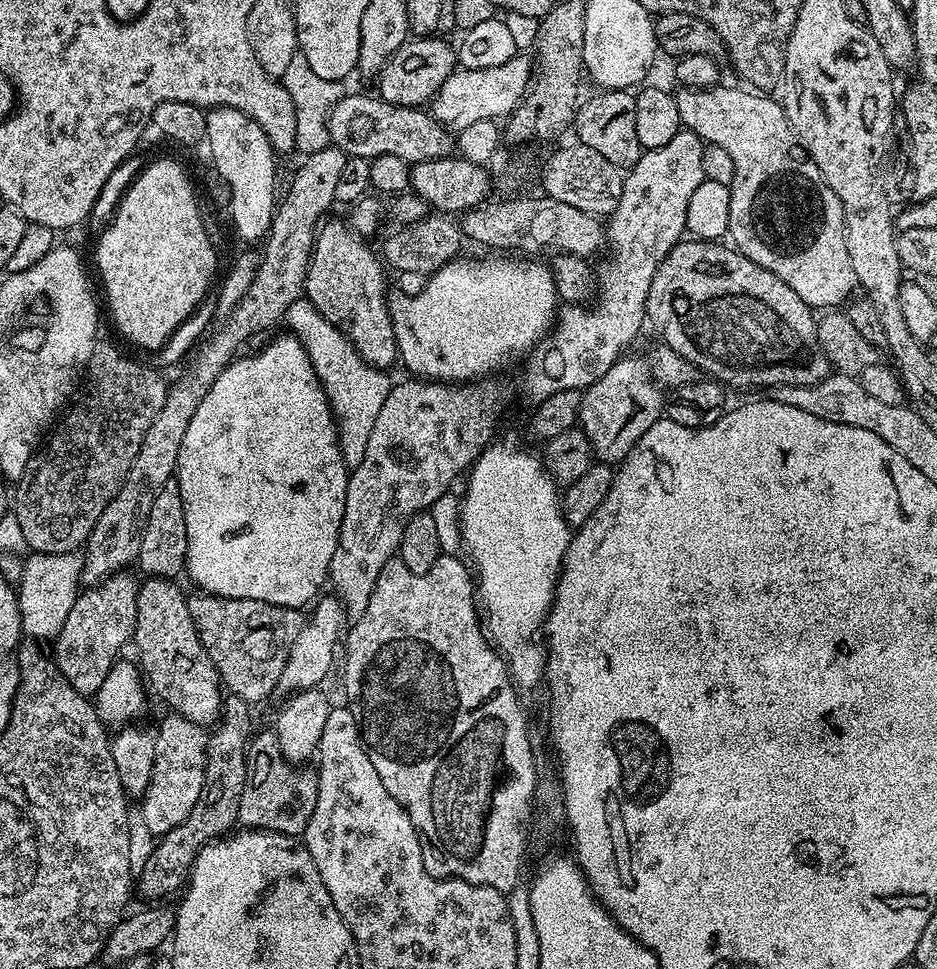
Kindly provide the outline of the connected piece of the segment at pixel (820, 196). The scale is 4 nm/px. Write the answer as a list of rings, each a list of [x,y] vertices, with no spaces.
[[[724,87],[680,88],[675,97],[681,125],[708,144],[722,146],[722,150],[734,158],[728,223],[731,243],[736,251],[750,258],[750,262],[770,270],[770,274],[778,274],[778,278],[782,278],[782,282],[786,282],[786,286],[790,286],[790,290],[794,290],[809,308],[832,310],[843,305],[857,291],[858,285],[854,266],[850,266],[850,250],[846,250],[844,211],[838,194],[830,190],[818,166],[808,159],[808,152],[792,133],[779,99],[771,100],[768,97],[771,95],[743,87]]]

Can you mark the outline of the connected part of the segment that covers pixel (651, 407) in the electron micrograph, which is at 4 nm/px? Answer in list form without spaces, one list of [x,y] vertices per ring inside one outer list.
[[[625,354],[610,366],[610,370],[606,370],[606,374],[602,374],[602,378],[598,378],[598,382],[583,389],[578,427],[586,434],[593,457],[609,466],[616,466],[626,458],[626,454],[630,454],[638,438],[642,438],[654,422],[662,419],[665,408],[665,393],[652,375],[649,361]]]

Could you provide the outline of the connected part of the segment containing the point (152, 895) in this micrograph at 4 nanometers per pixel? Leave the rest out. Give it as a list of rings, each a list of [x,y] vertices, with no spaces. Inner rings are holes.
[[[228,694],[222,700],[222,715],[218,723],[211,729],[206,750],[206,778],[202,786],[202,794],[198,794],[198,802],[194,802],[194,810],[186,814],[186,819],[178,822],[174,830],[170,830],[165,836],[156,840],[154,850],[150,858],[146,860],[146,866],[138,870],[138,892],[145,896],[145,901],[160,902],[163,896],[171,892],[179,893],[185,887],[188,877],[191,875],[194,862],[198,854],[213,840],[219,840],[231,833],[238,824],[238,805],[242,802],[242,790],[246,786],[248,777],[248,745],[254,735],[252,728],[252,712],[249,701]]]

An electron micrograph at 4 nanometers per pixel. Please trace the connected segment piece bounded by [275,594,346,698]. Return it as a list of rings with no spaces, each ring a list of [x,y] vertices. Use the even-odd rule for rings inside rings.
[[[321,595],[315,601],[310,615],[304,621],[304,628],[294,640],[288,651],[288,661],[282,670],[282,678],[278,678],[275,695],[281,698],[295,696],[297,692],[310,692],[321,687],[320,683],[332,672],[332,663],[337,663],[338,648],[336,643],[341,643],[342,633],[345,631],[346,613],[344,603],[335,595]]]

